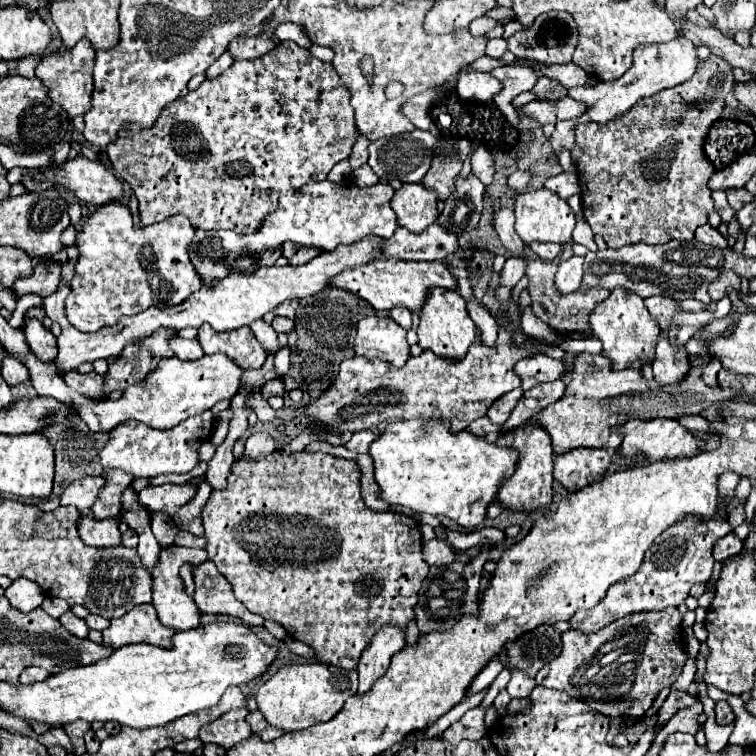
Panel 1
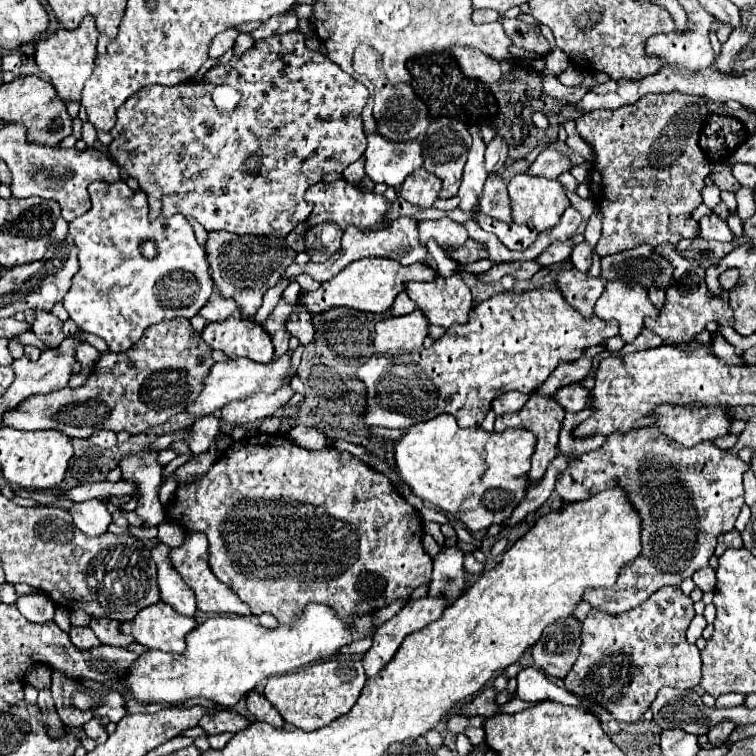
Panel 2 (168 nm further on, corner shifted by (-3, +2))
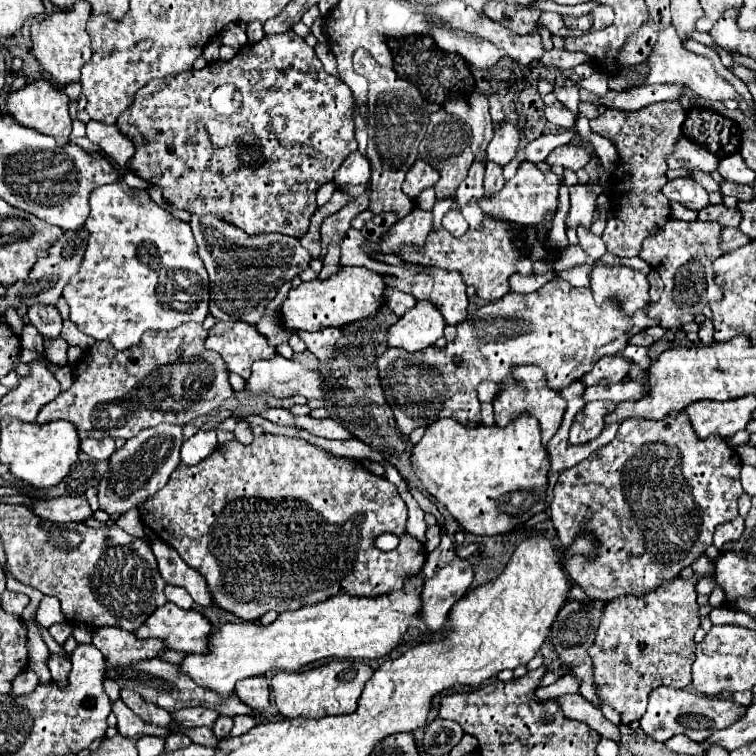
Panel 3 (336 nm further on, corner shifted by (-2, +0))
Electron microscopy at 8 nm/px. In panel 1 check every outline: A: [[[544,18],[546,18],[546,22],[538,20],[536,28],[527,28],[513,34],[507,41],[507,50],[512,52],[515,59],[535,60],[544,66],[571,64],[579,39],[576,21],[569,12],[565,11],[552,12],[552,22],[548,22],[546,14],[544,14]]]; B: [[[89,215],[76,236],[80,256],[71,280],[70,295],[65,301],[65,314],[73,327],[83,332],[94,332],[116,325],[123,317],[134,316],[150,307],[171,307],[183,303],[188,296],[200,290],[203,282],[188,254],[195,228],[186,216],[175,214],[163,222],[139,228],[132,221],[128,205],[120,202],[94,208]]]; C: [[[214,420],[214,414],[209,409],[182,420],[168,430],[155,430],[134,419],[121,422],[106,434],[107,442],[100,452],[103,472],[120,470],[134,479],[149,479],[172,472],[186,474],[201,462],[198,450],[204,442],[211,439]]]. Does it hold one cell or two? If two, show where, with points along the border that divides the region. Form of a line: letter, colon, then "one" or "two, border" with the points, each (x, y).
A: one
B: one
C: one

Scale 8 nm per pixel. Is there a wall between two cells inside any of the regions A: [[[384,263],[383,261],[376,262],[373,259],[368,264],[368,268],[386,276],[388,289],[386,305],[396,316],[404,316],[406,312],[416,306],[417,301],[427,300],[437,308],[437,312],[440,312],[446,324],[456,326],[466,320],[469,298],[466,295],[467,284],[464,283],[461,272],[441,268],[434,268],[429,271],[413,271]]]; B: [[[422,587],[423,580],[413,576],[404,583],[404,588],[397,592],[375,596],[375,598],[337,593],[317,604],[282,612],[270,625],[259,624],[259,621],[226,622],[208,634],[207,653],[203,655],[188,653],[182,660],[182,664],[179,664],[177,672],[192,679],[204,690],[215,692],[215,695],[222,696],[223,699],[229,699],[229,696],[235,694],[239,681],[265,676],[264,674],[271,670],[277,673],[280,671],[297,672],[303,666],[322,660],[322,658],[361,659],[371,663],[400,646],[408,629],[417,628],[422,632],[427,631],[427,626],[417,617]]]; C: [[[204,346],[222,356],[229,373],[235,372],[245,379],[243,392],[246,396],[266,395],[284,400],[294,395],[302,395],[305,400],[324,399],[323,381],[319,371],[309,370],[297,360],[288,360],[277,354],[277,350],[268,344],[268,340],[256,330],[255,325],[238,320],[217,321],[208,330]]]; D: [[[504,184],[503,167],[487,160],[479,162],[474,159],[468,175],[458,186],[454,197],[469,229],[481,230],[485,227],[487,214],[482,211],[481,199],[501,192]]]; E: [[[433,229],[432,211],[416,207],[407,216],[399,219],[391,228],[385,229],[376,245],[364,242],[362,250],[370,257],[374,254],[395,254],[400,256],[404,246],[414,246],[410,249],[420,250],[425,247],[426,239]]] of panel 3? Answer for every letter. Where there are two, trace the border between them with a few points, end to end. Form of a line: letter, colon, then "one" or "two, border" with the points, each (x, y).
A: two, border (388, 290), (390, 288), (398, 289), (408, 293), (416, 301)
B: one
C: two, border (276, 355), (267, 359), (257, 359), (251, 365), (250, 373), (246, 379)
D: two, border (484, 162), (482, 190), (486, 194)
E: one

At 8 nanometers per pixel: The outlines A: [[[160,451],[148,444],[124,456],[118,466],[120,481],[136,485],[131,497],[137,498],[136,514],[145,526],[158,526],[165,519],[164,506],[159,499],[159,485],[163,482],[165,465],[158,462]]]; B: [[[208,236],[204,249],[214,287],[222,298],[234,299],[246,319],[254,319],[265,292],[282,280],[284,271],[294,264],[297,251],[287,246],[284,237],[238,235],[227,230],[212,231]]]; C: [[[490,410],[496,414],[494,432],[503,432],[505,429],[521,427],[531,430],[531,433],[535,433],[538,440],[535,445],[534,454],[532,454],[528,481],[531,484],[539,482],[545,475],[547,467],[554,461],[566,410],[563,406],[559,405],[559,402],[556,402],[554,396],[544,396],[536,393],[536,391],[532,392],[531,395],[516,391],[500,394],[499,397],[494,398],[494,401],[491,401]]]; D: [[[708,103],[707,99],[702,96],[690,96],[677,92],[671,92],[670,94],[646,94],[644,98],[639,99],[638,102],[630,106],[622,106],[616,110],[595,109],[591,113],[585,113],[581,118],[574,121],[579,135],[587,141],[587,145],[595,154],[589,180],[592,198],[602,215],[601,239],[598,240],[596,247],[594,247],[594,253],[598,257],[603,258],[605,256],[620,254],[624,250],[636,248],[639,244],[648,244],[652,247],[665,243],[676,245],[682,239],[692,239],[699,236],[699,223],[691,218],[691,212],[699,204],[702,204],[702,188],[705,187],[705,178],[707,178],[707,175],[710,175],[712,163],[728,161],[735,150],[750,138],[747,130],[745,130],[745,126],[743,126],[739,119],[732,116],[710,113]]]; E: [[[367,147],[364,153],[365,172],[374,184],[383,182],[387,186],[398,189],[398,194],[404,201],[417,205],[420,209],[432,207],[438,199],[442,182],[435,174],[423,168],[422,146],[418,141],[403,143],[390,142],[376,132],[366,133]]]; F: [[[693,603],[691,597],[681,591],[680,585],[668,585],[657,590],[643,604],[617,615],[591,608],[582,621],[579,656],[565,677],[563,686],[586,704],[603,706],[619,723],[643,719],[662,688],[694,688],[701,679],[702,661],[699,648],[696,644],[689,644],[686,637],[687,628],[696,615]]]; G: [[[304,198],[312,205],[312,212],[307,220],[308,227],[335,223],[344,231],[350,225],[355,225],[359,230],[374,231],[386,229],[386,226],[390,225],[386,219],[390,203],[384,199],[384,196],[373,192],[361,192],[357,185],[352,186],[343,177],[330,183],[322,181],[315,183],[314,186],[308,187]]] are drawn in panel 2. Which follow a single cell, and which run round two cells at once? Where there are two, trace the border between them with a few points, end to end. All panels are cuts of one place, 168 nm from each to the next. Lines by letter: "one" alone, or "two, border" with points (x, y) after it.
A: one
B: one
C: two, border (529, 395), (521, 409), (516, 412), (507, 412), (496, 416)
D: two, border (710, 113), (698, 132), (697, 143), (711, 163)
E: two, border (422, 167), (415, 169), (400, 184), (398, 189)
F: one
G: one

